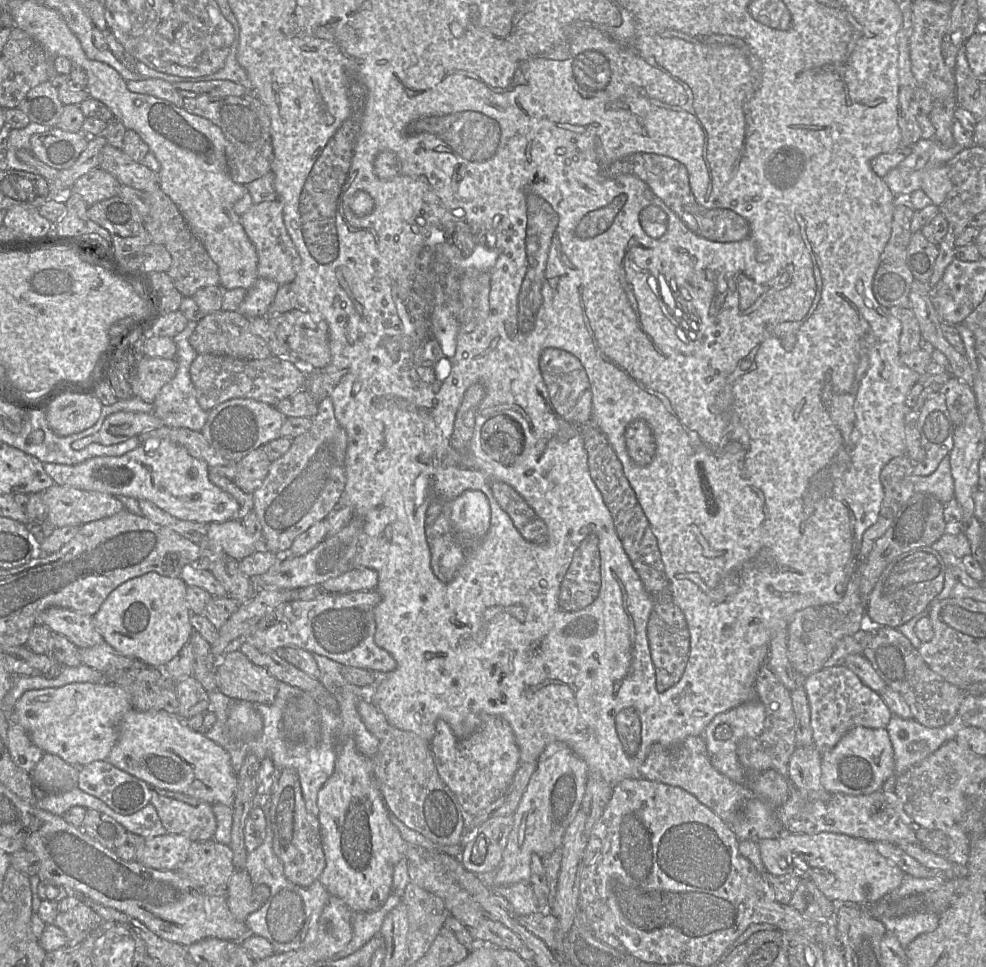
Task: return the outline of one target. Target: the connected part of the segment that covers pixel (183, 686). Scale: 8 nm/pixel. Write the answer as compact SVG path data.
M193 676L176 682L177 697L179 700L178 717L187 721L196 714L205 713L209 709L208 692Z

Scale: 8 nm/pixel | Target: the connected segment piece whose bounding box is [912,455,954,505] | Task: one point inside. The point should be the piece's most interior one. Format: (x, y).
(940, 484)

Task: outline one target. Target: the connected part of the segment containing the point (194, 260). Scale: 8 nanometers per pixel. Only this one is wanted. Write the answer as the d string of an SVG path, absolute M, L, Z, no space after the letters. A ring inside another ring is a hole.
M161 188L147 192L150 212L144 217L144 226L153 244L163 245L172 257L172 264L166 272L172 279L174 289L183 297L193 297L201 288L220 285L217 265L209 256L201 241L193 234L175 203Z

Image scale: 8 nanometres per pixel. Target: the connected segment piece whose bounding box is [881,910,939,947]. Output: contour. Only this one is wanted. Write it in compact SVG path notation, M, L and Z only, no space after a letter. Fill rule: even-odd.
M921 910L897 918L882 919L881 922L905 947L919 935L934 931L938 927L939 915Z

